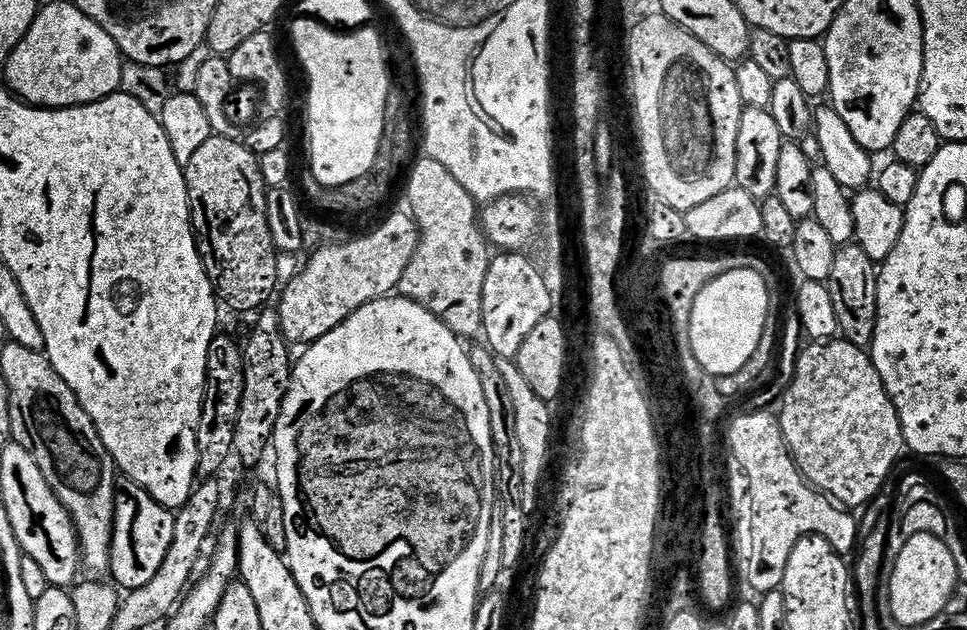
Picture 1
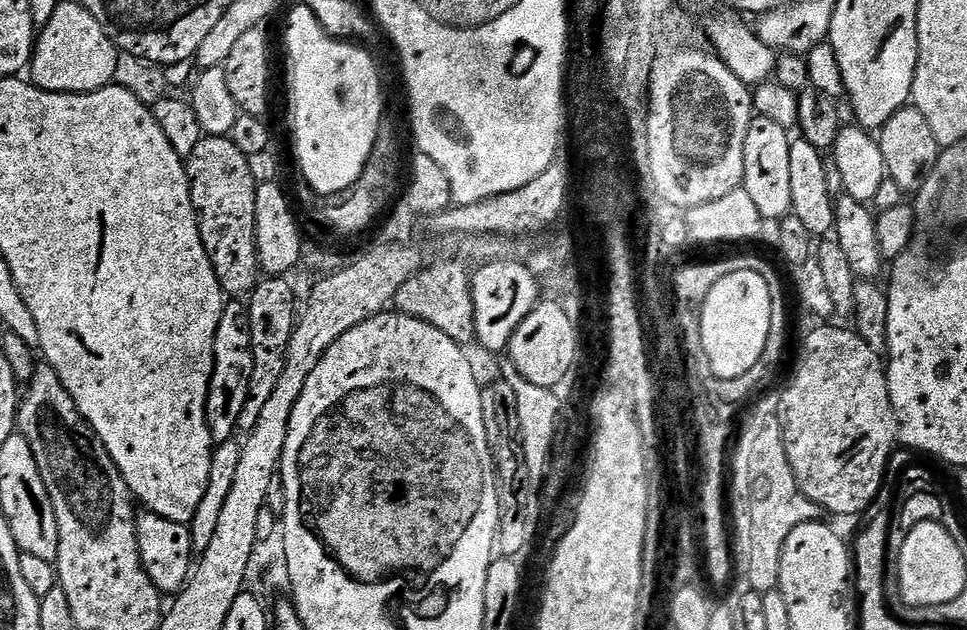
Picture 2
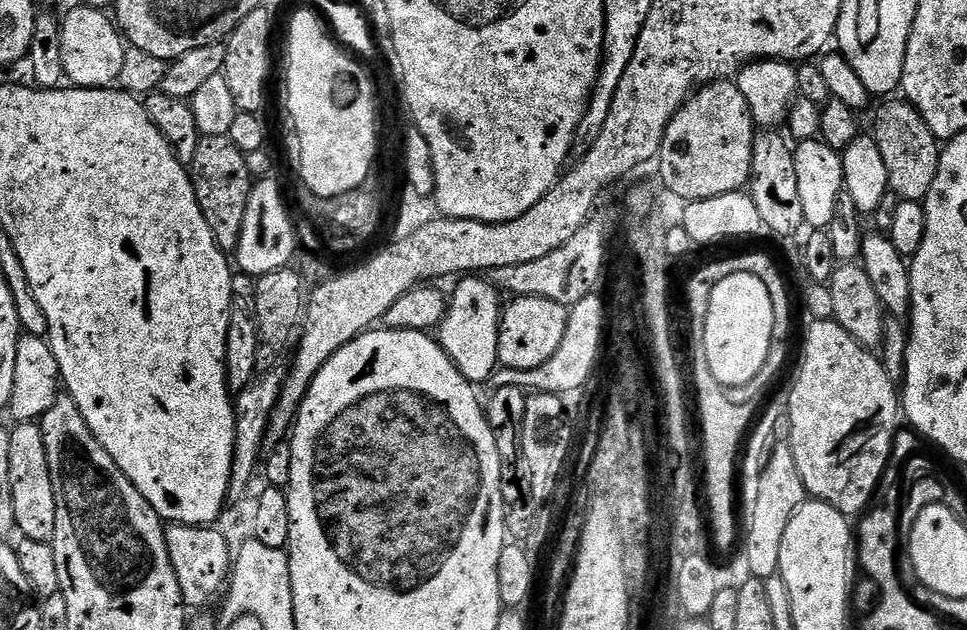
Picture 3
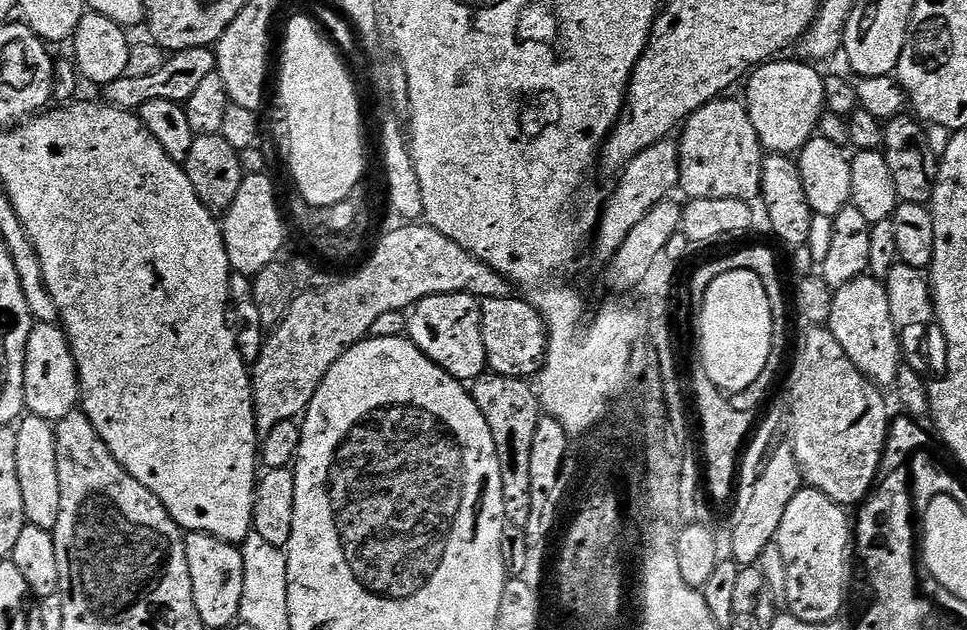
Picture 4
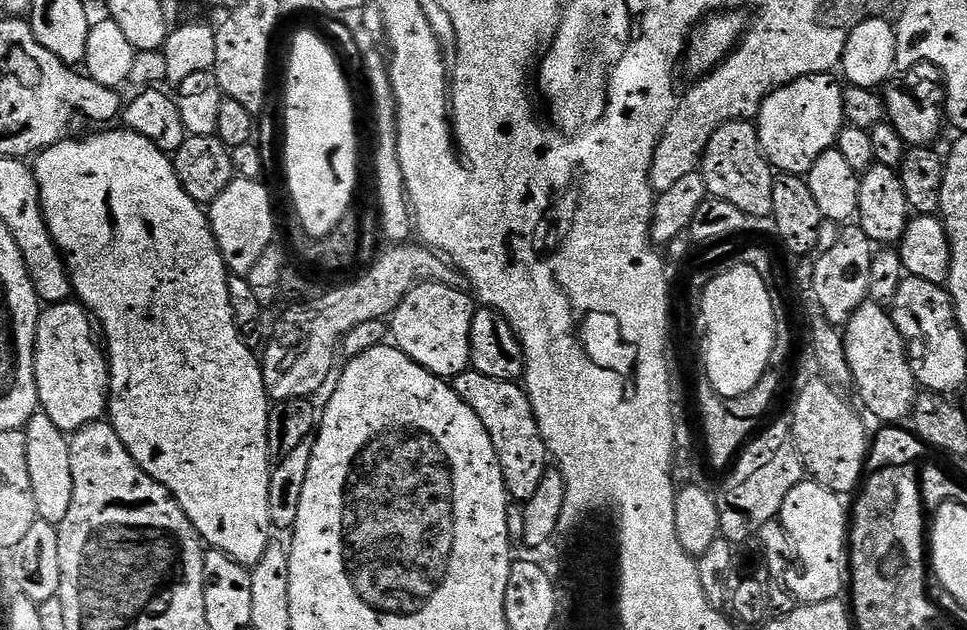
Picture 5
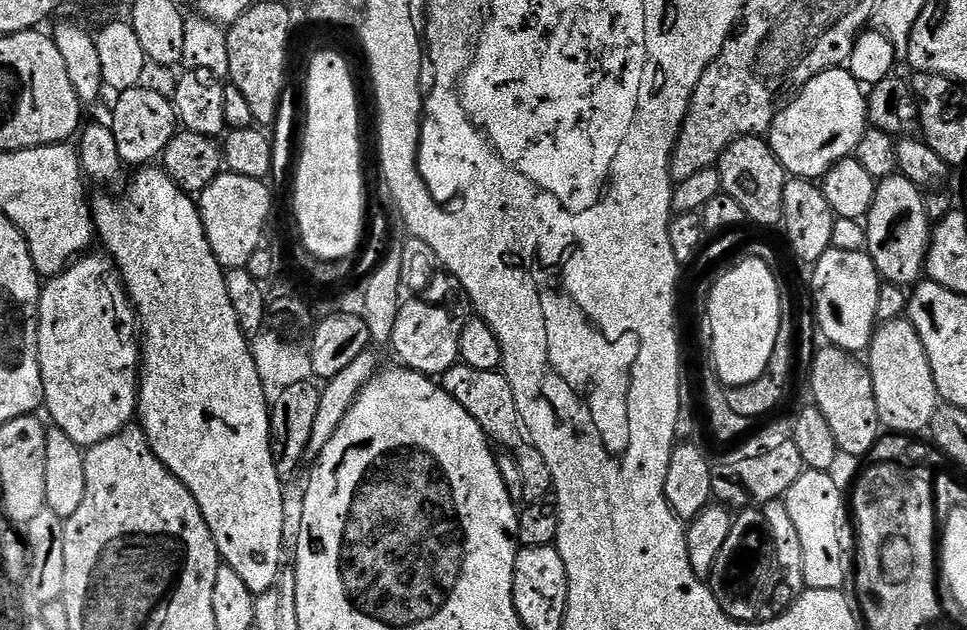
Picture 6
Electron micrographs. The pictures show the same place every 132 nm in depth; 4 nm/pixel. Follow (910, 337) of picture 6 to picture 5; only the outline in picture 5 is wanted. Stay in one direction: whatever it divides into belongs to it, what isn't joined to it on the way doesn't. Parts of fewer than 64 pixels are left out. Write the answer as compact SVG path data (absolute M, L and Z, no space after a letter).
M865 302L860 304L843 325L846 360L852 371L854 388L860 391L860 400L884 424L900 424L912 415L918 395L912 360L904 347L904 335L894 326L892 313L885 305Z

